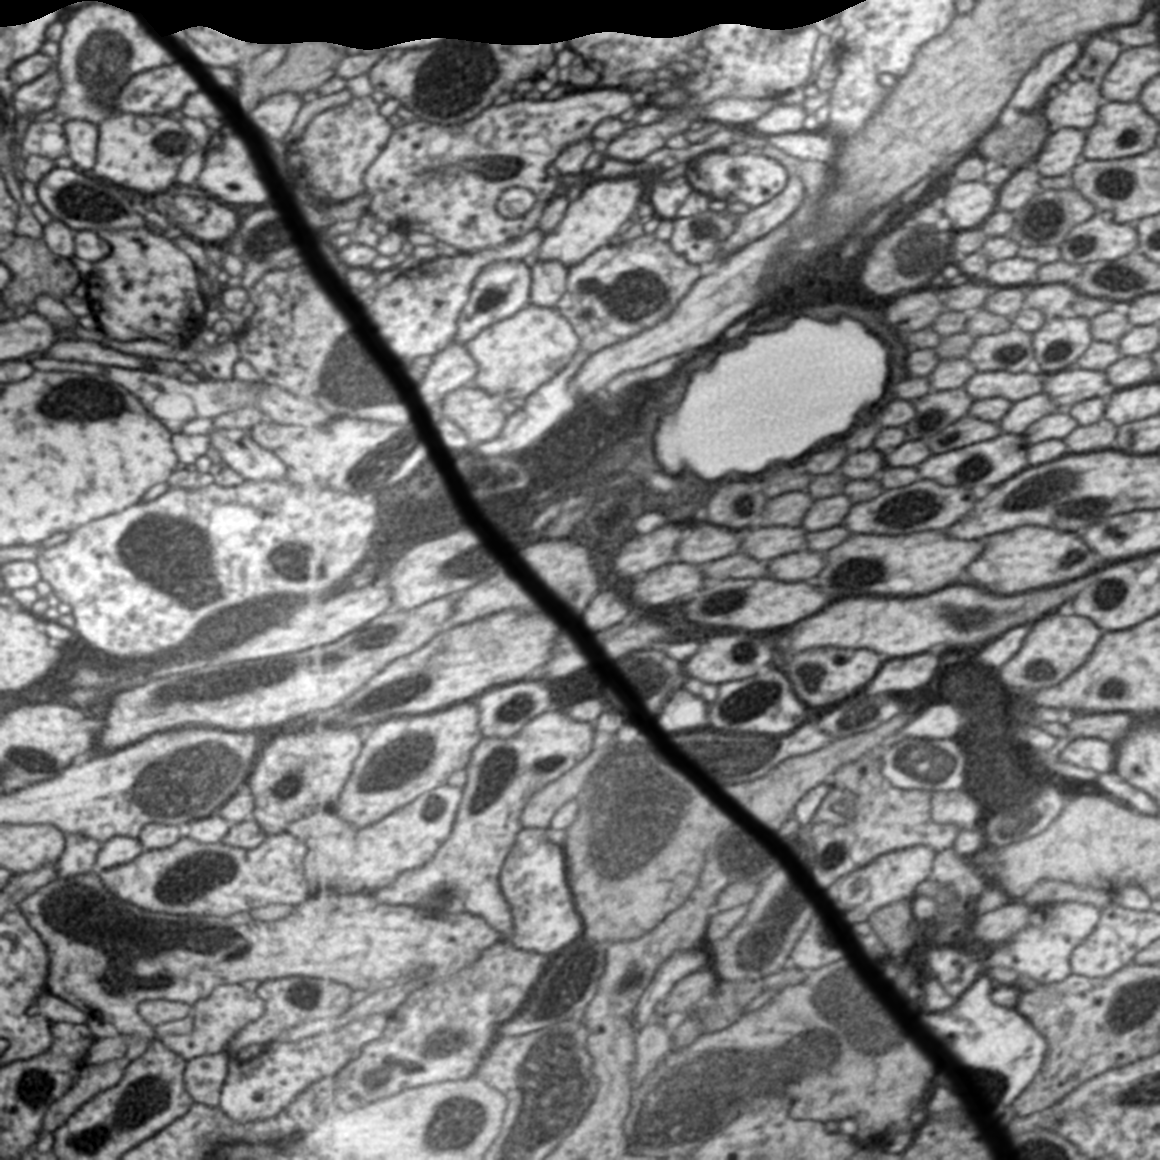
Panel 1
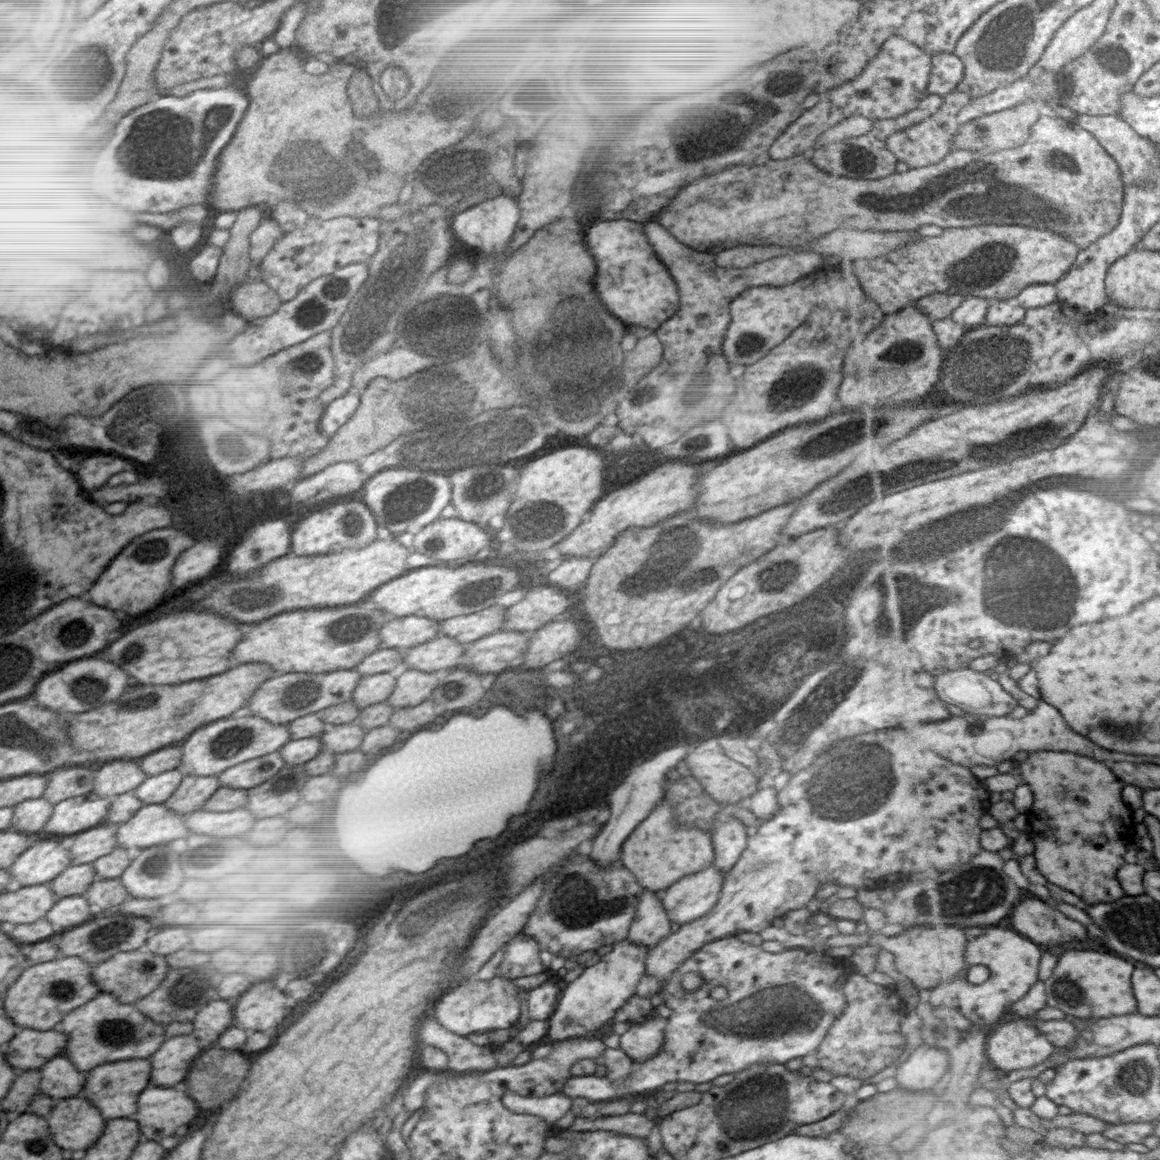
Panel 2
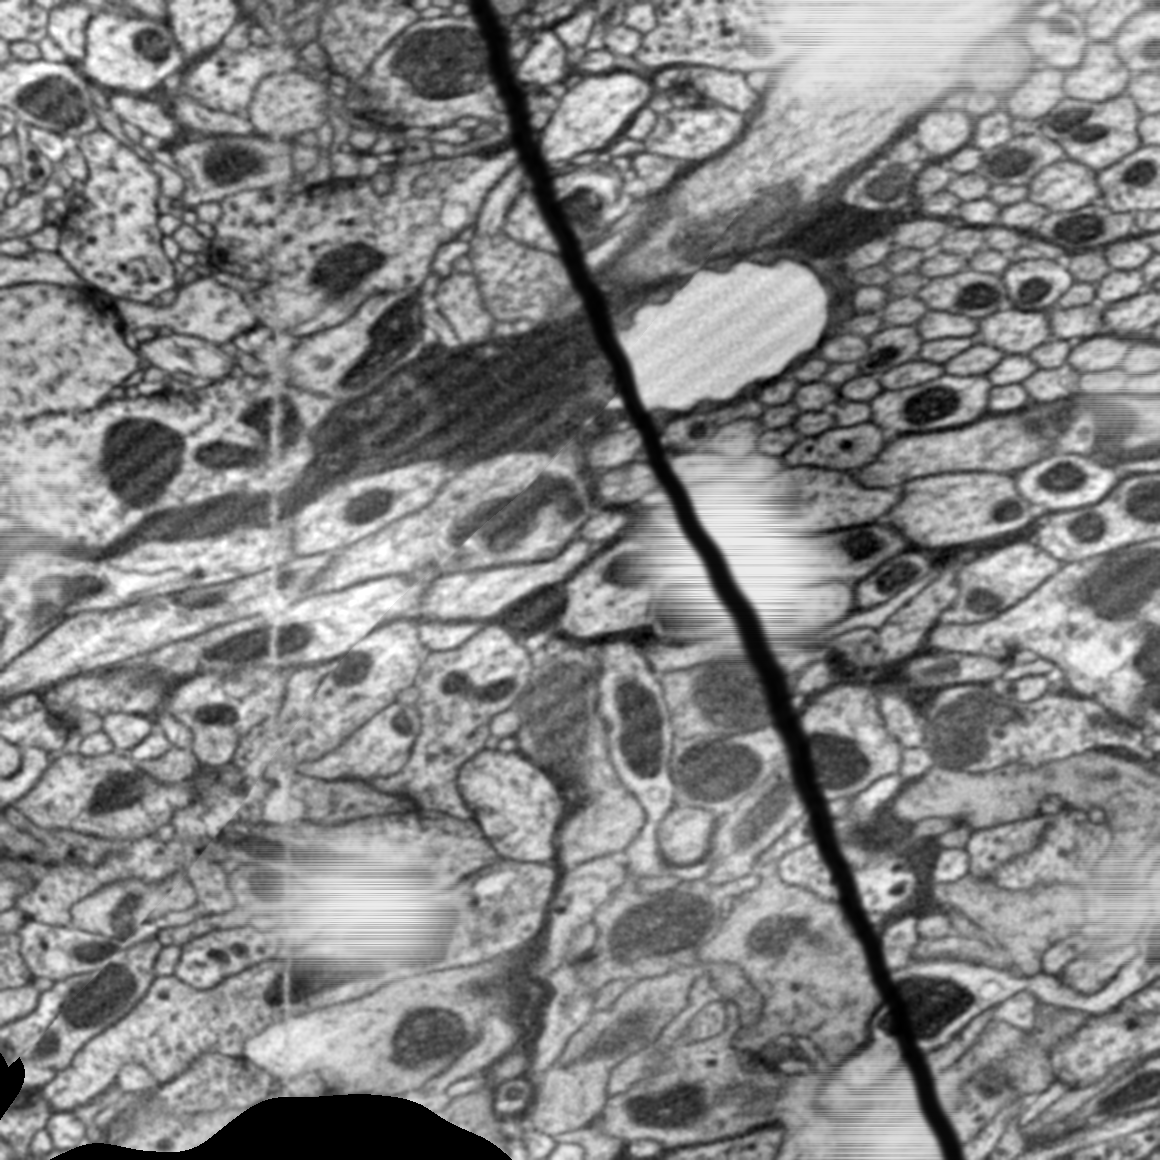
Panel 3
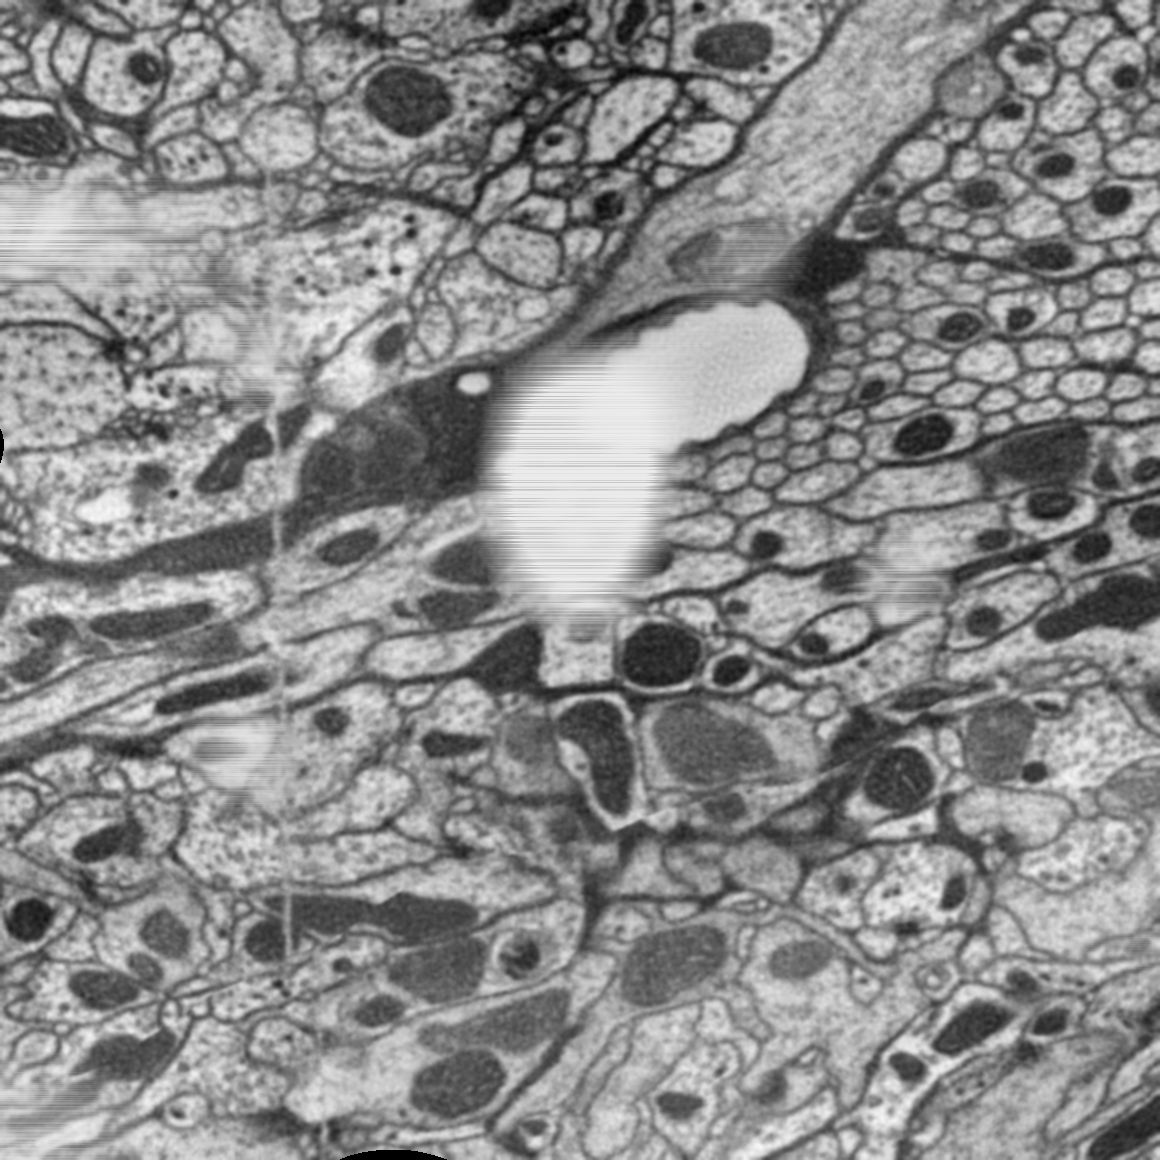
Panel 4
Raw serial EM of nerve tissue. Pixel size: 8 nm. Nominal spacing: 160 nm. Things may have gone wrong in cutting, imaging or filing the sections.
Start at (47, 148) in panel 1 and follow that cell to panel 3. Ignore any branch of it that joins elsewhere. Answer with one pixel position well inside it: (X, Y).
(17, 19)

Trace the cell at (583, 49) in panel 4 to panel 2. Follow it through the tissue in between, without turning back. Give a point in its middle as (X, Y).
(641, 1041)

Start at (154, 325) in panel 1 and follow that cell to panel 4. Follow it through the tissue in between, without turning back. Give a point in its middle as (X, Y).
(137, 309)

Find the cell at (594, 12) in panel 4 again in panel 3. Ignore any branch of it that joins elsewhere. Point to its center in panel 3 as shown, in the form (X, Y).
(576, 30)

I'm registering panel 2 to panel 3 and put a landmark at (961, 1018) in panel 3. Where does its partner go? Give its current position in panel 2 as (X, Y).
(123, 139)

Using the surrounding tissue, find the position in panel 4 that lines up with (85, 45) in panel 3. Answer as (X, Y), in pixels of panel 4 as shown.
(79, 83)

